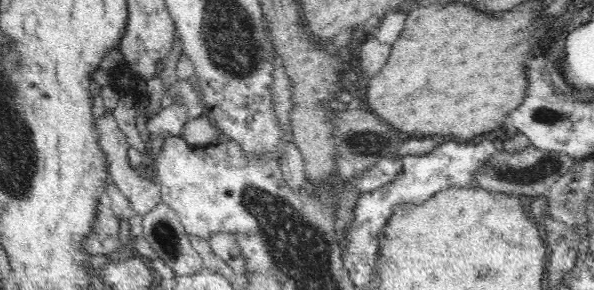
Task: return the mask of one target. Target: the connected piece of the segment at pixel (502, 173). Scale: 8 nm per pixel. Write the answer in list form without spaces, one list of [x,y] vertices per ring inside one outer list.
[[[530,145],[523,151],[516,154],[509,154],[503,149],[493,155],[491,159],[481,165],[475,171],[475,181],[473,187],[481,187],[493,192],[507,193],[511,195],[544,195],[546,191],[557,181],[559,177],[563,177],[565,173],[571,171],[571,167],[577,163],[578,159],[571,157],[565,153],[555,151],[543,151]]]

